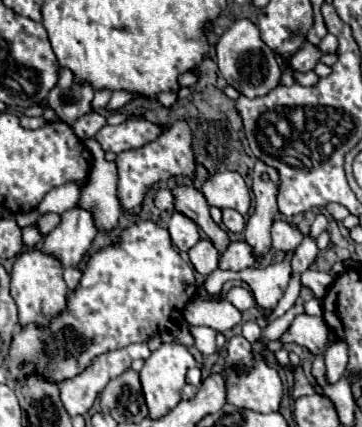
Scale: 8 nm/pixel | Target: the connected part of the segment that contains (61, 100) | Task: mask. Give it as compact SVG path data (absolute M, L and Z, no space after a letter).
M69 69L59 71L59 81L47 95L49 107L57 113L57 117L69 125L73 125L81 115L91 111L93 87L89 83L75 83L73 73Z

